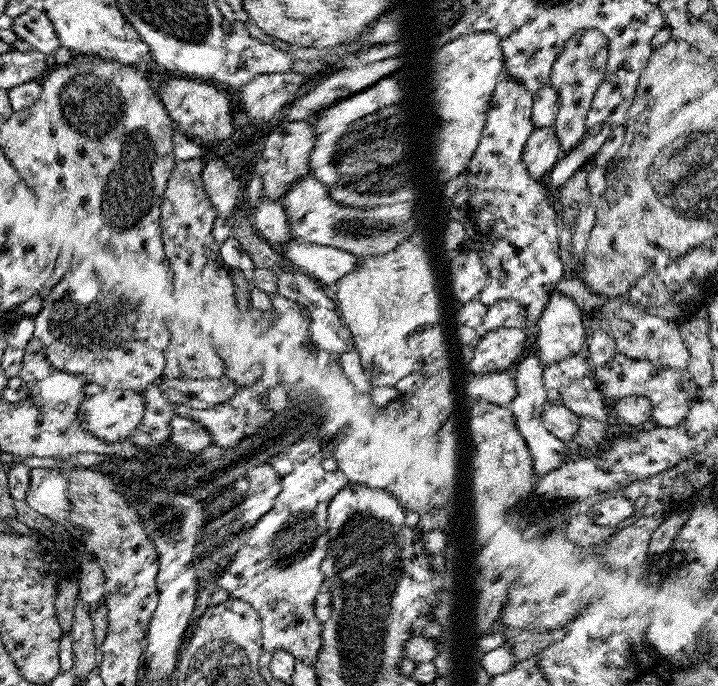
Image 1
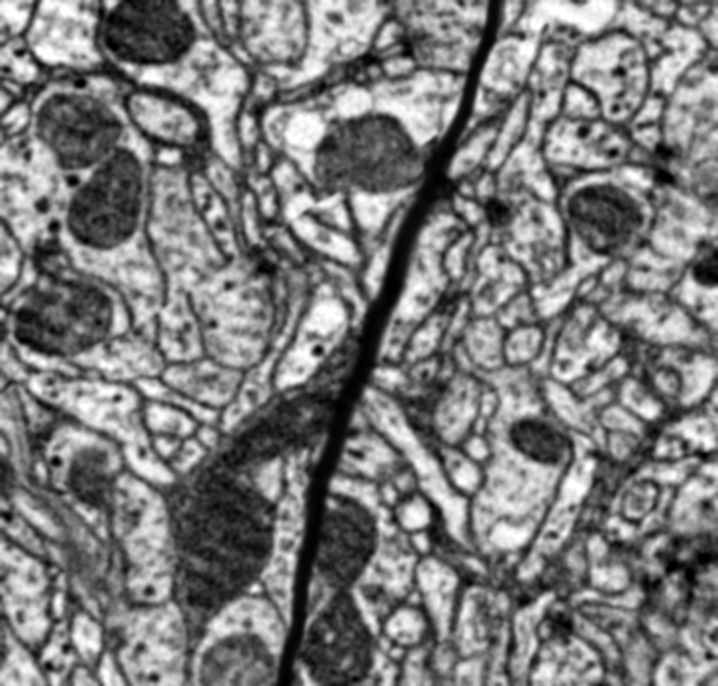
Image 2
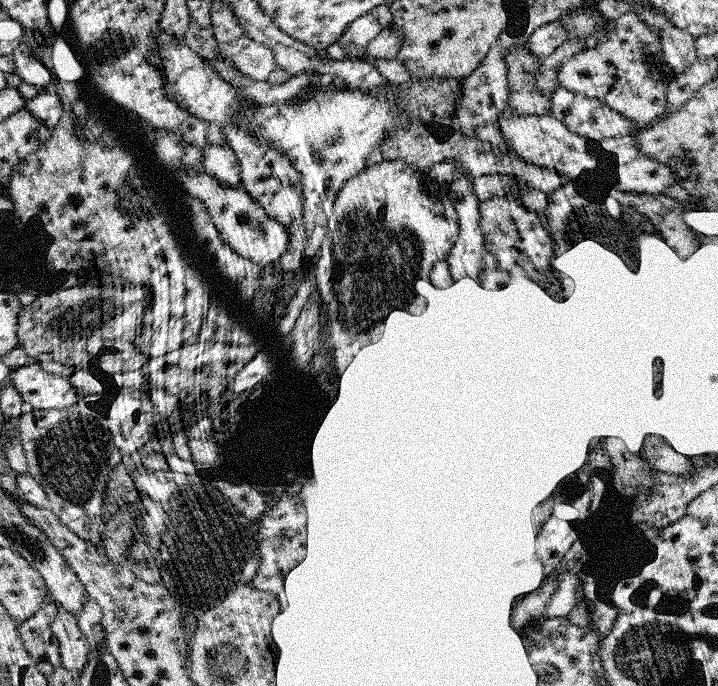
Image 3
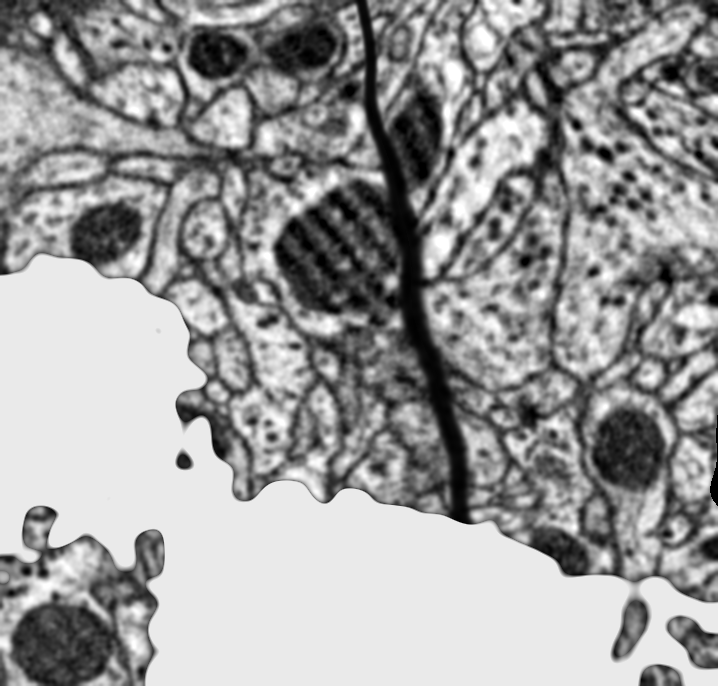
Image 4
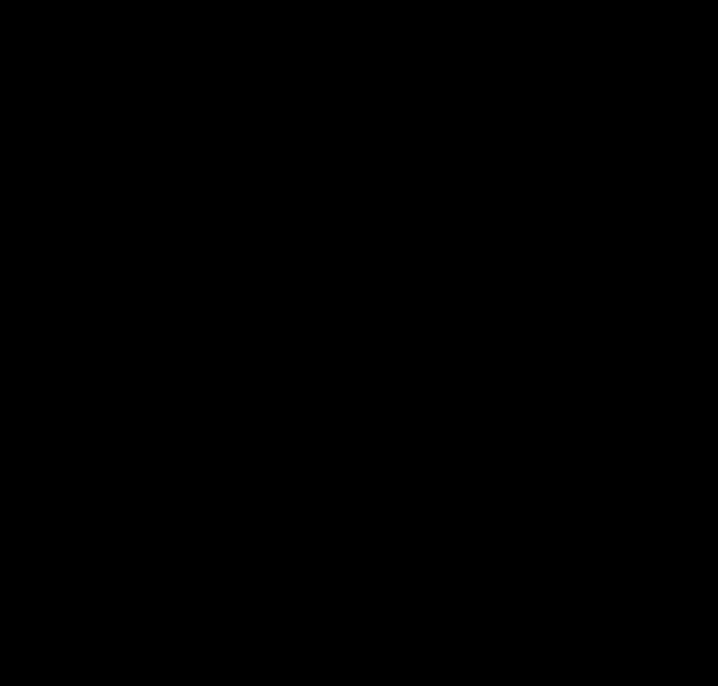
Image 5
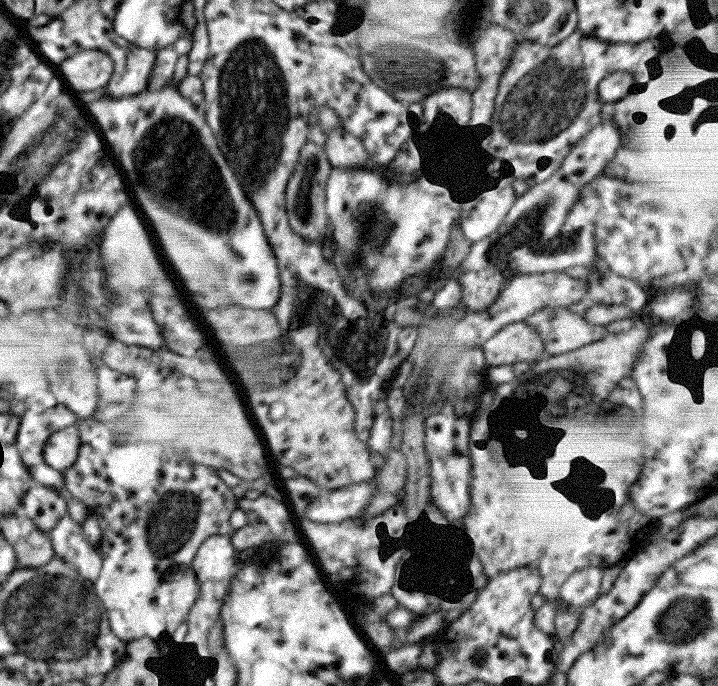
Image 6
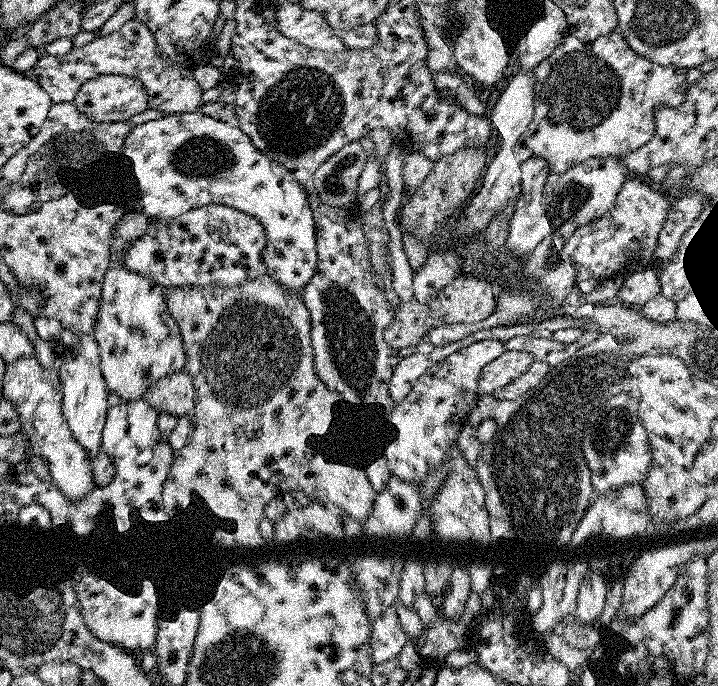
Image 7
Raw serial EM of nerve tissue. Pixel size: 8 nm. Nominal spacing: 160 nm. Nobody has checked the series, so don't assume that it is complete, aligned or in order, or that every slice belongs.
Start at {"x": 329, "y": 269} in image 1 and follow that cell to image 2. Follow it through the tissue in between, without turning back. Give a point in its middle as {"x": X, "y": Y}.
{"x": 336, "y": 246}

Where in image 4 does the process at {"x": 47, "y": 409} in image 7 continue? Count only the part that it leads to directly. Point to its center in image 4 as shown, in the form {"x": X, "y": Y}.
{"x": 698, "y": 410}

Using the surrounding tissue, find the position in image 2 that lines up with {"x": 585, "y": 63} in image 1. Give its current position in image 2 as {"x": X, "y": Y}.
{"x": 615, "y": 75}

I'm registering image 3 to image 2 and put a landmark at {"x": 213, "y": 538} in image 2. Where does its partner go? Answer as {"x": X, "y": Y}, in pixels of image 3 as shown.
{"x": 193, "y": 527}

